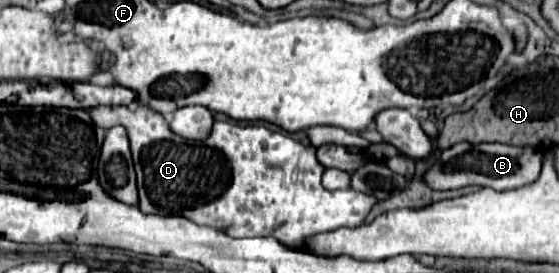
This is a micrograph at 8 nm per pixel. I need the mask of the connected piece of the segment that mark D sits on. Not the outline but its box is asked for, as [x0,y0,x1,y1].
[91,103,377,247]

